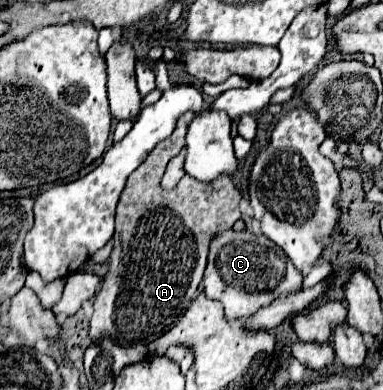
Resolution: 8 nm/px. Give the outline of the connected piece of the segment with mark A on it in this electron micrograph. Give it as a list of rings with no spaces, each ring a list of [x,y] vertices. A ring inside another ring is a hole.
[[[183,113],[177,119],[177,129],[165,139],[157,143],[157,149],[149,153],[149,157],[143,161],[141,169],[135,169],[125,183],[125,189],[121,193],[121,203],[117,203],[117,215],[115,215],[115,235],[113,235],[113,251],[107,261],[107,273],[103,275],[103,281],[95,293],[93,301],[93,317],[91,317],[91,339],[99,341],[101,337],[113,337],[119,345],[139,343],[149,339],[151,335],[163,333],[169,325],[173,325],[181,313],[189,307],[189,301],[193,301],[197,287],[201,283],[205,265],[207,265],[207,253],[209,253],[209,241],[213,233],[231,229],[235,221],[241,219],[239,201],[241,193],[233,185],[231,177],[217,177],[217,181],[211,181],[211,185],[201,185],[201,181],[185,175],[173,191],[161,189],[161,177],[165,173],[165,167],[169,159],[175,157],[175,151],[181,151],[185,143],[187,125],[191,123],[195,113]]]

